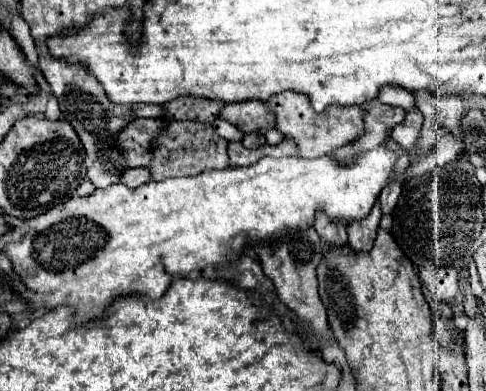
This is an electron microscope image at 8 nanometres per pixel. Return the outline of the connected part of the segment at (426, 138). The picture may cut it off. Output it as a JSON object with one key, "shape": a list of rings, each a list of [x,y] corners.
{"shape":[[[416,93],[416,105],[424,115],[424,125],[418,137],[420,145],[434,145],[438,129],[460,129],[464,113],[460,97],[430,97],[430,93]]]}

